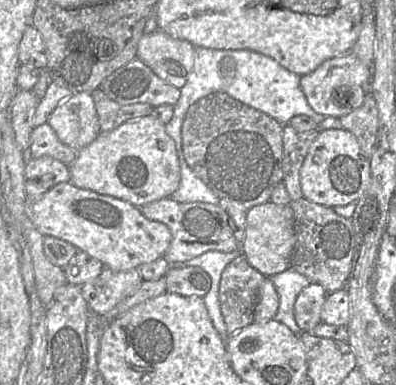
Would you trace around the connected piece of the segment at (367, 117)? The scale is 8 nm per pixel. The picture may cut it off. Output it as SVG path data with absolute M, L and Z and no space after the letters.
M366 94L360 107L340 117L339 120L343 129L355 136L364 156L370 159L377 138L379 122L376 102L372 94Z

